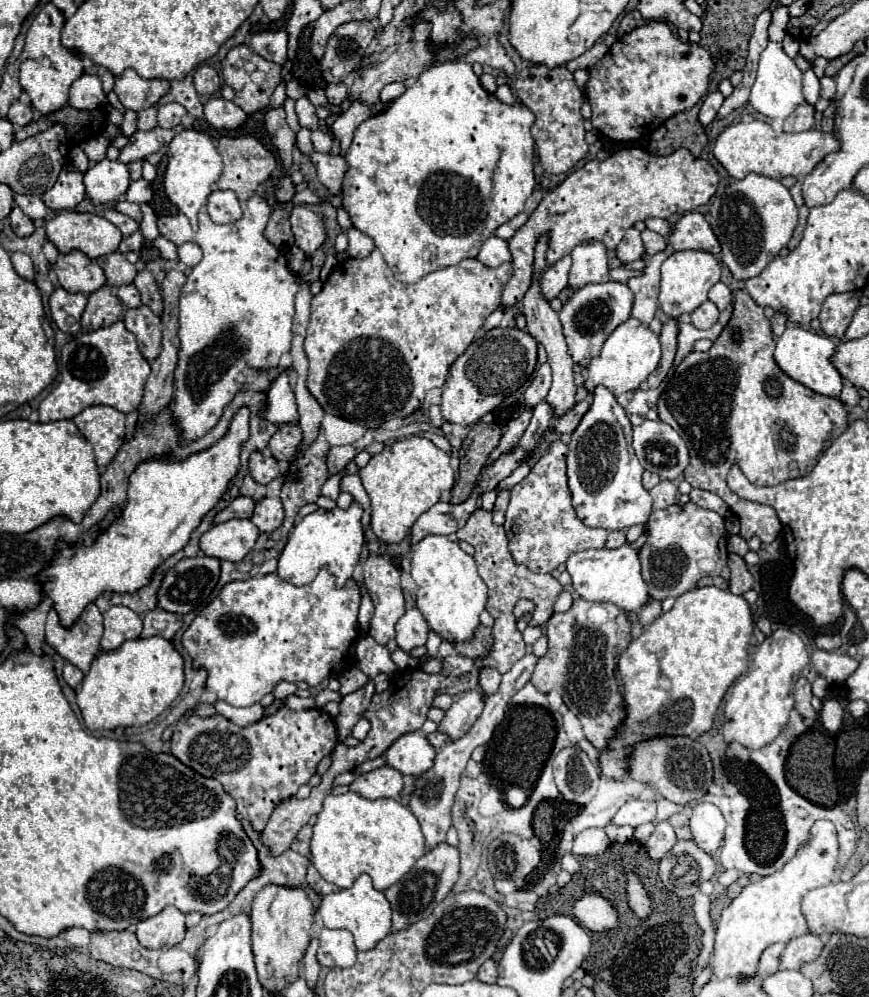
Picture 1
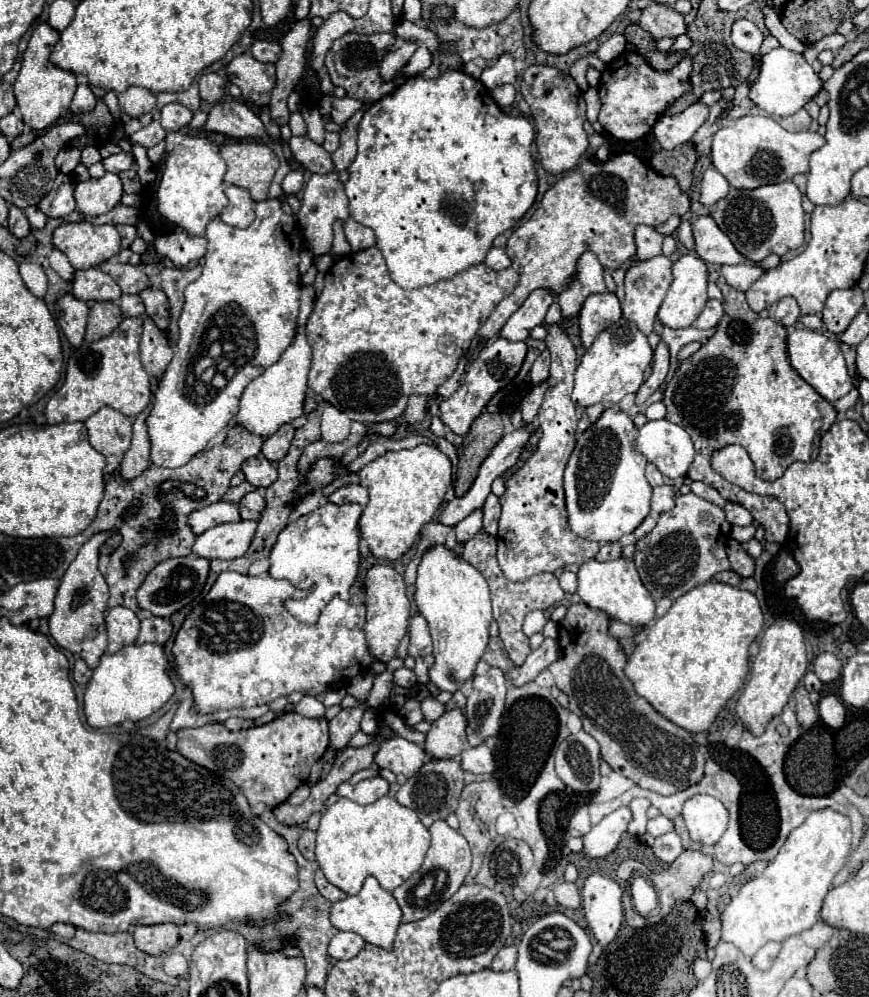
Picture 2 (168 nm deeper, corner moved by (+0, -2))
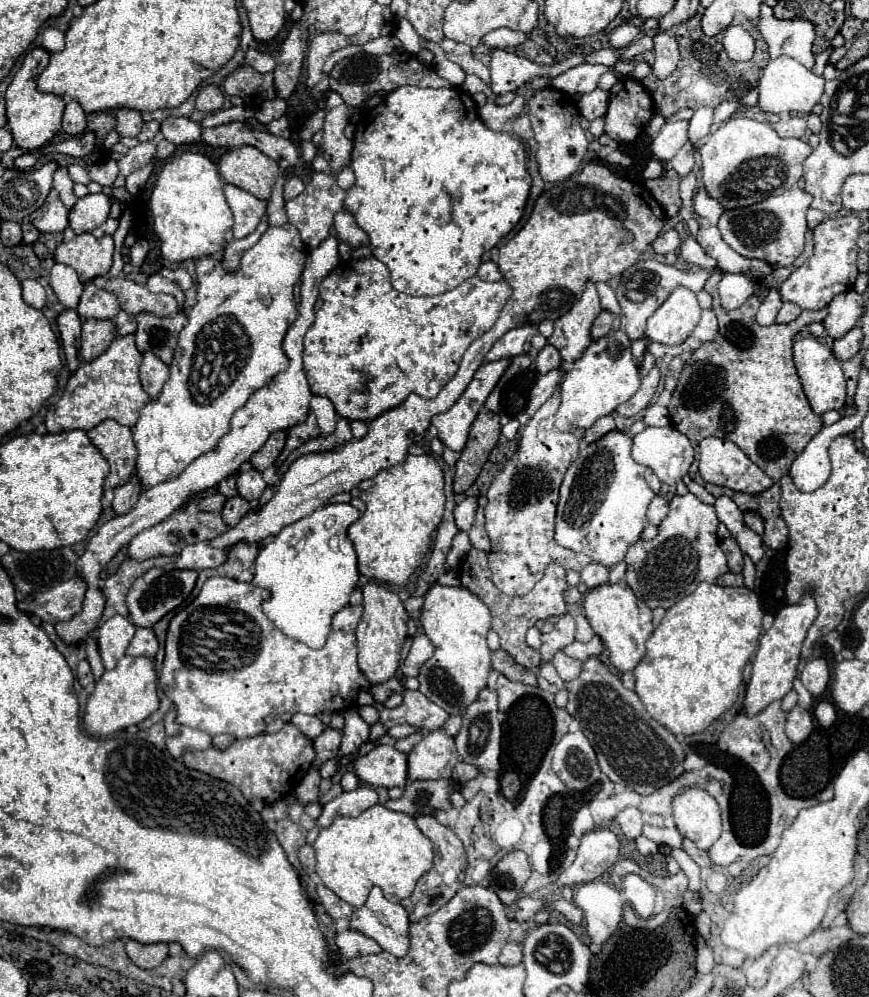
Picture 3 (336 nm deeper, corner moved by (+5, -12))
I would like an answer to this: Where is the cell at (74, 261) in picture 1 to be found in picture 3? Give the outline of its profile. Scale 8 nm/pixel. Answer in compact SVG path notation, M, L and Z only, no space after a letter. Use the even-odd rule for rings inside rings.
M91 281L85 285L85 291L81 295L77 313L81 317L93 317L93 319L113 319L121 311L119 301L113 293L95 287Z

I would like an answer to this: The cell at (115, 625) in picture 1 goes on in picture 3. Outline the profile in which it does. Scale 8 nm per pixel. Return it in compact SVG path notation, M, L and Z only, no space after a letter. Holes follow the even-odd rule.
M121 615L111 617L99 627L97 643L105 669L113 669L117 665L117 661L125 655L133 635L135 635L135 625L131 625L129 619Z

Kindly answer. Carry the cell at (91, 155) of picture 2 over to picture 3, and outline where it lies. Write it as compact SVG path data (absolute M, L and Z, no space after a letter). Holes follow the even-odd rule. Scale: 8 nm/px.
M73 163L73 165L69 165L67 167L69 169L69 177L73 179L73 181L77 181L77 183L89 183L89 175L87 175L87 169L83 167L83 165L79 165L79 163Z

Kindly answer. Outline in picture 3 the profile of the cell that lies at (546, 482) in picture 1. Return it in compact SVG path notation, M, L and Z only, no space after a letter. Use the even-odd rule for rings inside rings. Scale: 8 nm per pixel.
M559 387L555 395L551 395L541 409L529 419L527 427L521 433L519 441L519 451L515 457L511 457L503 471L495 477L487 491L487 507L485 507L485 529L491 539L491 551L489 551L489 567L493 573L493 583L499 591L511 597L521 597L533 589L533 585L543 577L545 567L549 563L559 563L565 569L571 571L581 571L591 559L587 555L573 553L569 549L563 549L555 543L555 509L557 509L557 495L559 495L559 485L563 481L563 475L567 467L573 463L575 455L579 453L579 442L587 429L559 430L555 425L555 411L559 409Z

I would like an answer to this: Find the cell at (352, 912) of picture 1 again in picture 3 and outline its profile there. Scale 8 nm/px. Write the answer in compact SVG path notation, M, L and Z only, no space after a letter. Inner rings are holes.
M373 887L365 905L355 909L349 927L375 939L379 947L395 957L405 957L409 951L409 919L399 903L383 897L379 887Z

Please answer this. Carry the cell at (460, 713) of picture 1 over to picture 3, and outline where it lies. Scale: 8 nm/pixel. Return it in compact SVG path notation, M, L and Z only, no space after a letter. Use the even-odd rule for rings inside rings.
M443 729L423 735L423 739L413 747L407 757L409 779L443 779L451 777L459 753L455 749L453 737Z

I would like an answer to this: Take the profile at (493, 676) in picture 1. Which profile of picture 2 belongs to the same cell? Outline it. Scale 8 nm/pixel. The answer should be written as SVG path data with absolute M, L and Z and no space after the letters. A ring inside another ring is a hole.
M483 660L477 663L476 671L472 677L472 695L466 701L466 739L472 747L482 745L486 739L494 737L500 729L500 717L504 713L504 697L506 697L506 687L508 681L504 677L504 671L498 667L491 667Z

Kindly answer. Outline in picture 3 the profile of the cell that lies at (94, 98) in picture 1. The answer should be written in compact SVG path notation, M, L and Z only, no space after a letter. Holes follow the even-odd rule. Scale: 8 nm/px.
M69 101L63 115L63 131L69 135L81 135L87 125L87 113L77 101Z

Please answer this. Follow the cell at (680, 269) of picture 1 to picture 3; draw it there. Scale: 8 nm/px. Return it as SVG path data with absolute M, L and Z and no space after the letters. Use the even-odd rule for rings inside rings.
M677 287L667 297L667 301L649 317L645 335L651 341L663 345L679 345L695 329L699 315L701 307L697 303L697 295L685 287Z

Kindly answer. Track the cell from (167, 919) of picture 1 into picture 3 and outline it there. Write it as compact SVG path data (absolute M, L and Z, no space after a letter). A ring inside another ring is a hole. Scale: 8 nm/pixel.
M133 939L127 941L125 949L127 949L129 959L131 959L135 965L139 965L141 969L153 969L153 967L159 967L159 965L165 961L167 953L169 953L167 943L151 943L151 945L143 945L143 943L133 941Z

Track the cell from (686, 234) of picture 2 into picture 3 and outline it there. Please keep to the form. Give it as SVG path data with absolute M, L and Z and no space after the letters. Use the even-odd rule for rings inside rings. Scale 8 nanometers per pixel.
M689 237L689 239L685 239L685 241L681 243L681 247L679 247L679 257L681 257L685 263L697 265L697 267L703 267L703 269L709 269L709 263L711 263L709 255L701 249L701 245L699 245L693 237Z

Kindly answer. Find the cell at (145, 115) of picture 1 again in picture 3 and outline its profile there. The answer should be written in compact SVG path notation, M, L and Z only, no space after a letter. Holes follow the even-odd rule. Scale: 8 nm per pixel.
M151 139L151 141L139 143L137 147L129 149L129 153L127 153L119 163L117 163L121 175L127 177L131 171L135 171L135 169L143 167L145 163L153 161L153 157L155 157L155 147L157 147L157 143Z

